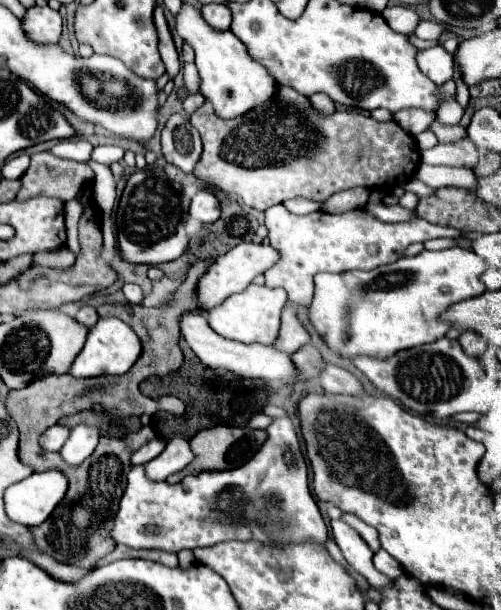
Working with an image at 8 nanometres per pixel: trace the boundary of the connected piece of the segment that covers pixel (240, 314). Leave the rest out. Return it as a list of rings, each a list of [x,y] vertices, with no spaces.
[[[250,284],[244,292],[228,296],[220,306],[208,312],[208,324],[224,338],[238,340],[244,344],[260,342],[260,344],[274,344],[280,330],[280,312],[286,304],[286,294],[280,288],[268,288]]]

